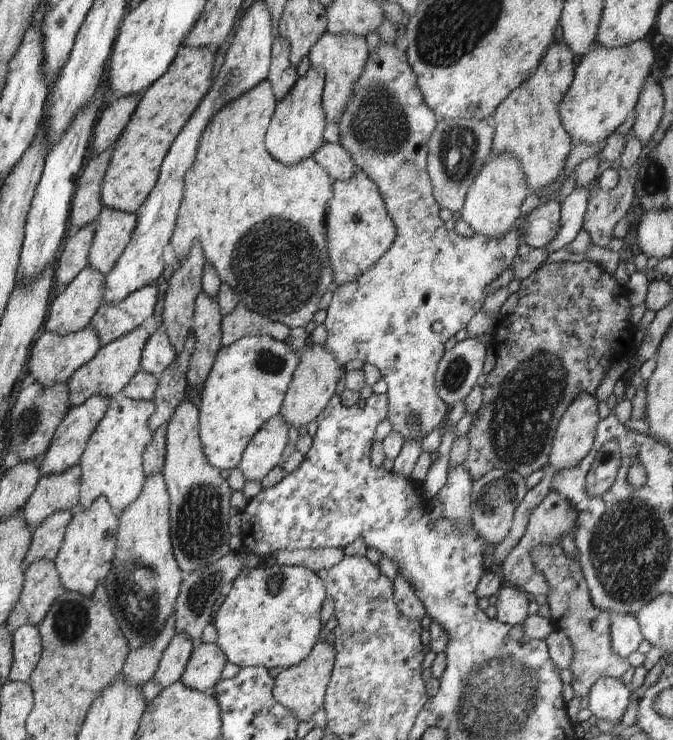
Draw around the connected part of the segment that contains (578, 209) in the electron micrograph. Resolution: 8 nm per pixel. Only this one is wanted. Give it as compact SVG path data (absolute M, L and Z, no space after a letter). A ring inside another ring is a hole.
M576 188L565 198L561 204L558 232L542 250L545 255L565 249L578 236L584 224L589 191Z

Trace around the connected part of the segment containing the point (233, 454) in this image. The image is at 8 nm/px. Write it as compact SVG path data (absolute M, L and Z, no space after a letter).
M266 335L241 338L230 346L221 347L217 352L210 374L203 382L200 407L197 408L202 450L214 468L219 471L236 468L254 433L258 432L258 429L270 417L280 412L290 379L299 363L300 353L301 350L294 350L283 341L278 342Z

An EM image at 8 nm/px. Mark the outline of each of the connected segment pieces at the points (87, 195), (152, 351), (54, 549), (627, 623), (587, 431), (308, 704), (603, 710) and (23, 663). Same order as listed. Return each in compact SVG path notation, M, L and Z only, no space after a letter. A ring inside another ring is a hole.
M113 148L104 151L97 158L87 163L84 172L77 178L73 200L70 203L69 219L76 228L85 227L97 216L103 206L101 202L101 182L111 159Z
M163 327L148 337L141 352L141 369L158 377L176 358L176 352L170 344Z
M78 504L70 511L54 513L34 528L32 541L30 541L28 552L25 554L22 564L29 566L42 559L54 562L62 544L66 524L68 524L71 516L80 510L82 508Z
M610 611L610 638L613 651L627 659L645 638L633 614Z
M582 392L560 417L549 454L549 464L557 472L577 465L593 449L596 425L600 422L598 404L594 395Z
M323 638L312 647L310 654L300 663L282 669L274 681L274 698L289 708L297 722L310 720L324 704L325 692L335 663L335 648Z
M602 677L588 693L588 710L600 720L619 723L630 704L630 690L620 679Z
M24 625L13 634L13 663L9 670L10 681L28 682L41 657L41 636L37 626Z

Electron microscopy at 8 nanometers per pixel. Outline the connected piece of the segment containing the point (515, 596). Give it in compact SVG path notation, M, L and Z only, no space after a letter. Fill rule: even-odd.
M502 584L497 595L495 618L512 626L522 625L528 616L528 604L532 600L531 597L521 589L508 584Z

